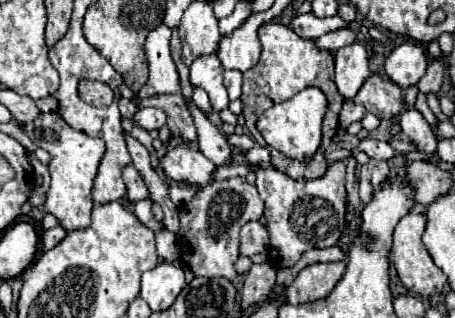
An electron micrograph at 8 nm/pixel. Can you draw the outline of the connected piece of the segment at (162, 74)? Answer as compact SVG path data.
M158 25L154 31L148 33L146 39L146 59L150 67L150 77L146 85L135 93L130 91L123 83L120 86L121 96L127 99L138 97L146 99L152 95L164 95L164 93L180 93L180 75L176 69L176 63L170 55L170 27Z

